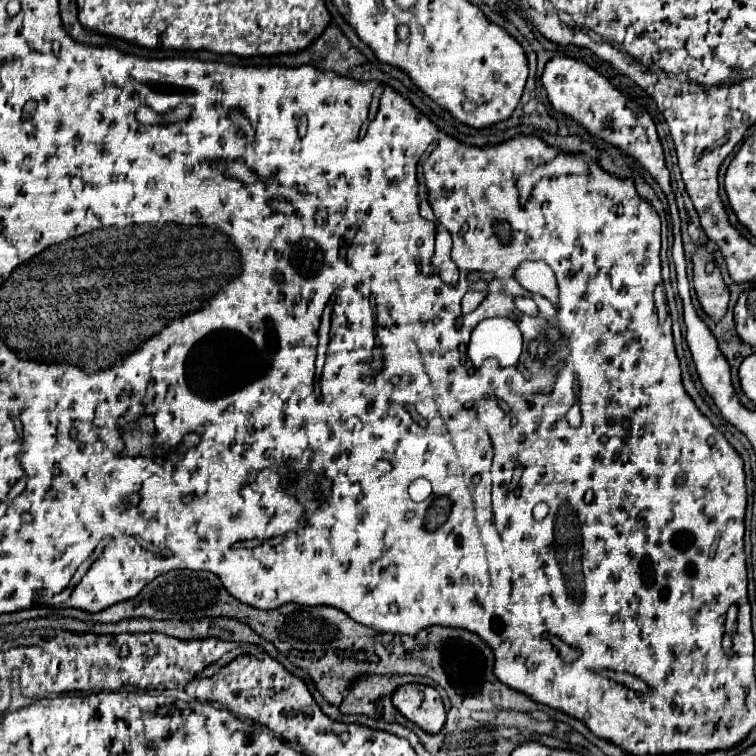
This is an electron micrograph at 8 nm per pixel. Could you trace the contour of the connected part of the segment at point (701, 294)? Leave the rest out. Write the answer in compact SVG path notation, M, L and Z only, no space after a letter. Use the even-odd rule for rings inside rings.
M698 246L692 256L692 262L694 262L694 286L696 286L698 300L704 312L712 320L720 320L726 314L730 292L726 282L722 280L720 268L714 262L710 248Z

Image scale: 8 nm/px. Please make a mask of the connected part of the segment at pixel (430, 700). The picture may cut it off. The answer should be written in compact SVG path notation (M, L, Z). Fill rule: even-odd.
M404 684L392 696L404 718L428 734L438 734L446 722L446 710L436 688L424 684Z

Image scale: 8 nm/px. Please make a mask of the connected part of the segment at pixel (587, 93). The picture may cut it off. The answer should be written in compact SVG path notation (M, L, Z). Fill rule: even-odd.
M556 56L546 64L542 84L548 92L554 110L560 110L562 114L580 122L594 138L606 140L618 146L622 152L634 156L654 176L654 180L662 186L664 192L672 192L670 172L664 164L664 152L654 120L644 108L634 106L634 102L628 102L628 98L624 98L624 94L616 86L612 86L608 78L598 74L582 60Z

